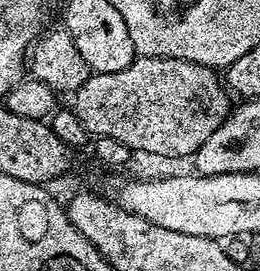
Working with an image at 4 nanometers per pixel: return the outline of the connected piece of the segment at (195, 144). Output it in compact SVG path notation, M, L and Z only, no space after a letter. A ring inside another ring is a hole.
M135 56L134 62L128 67L124 67L124 71L112 71L111 73L96 73L90 76L84 83L84 87L80 87L72 95L72 108L74 114L80 119L80 123L84 123L84 127L94 137L107 137L108 139L120 139L120 143L127 145L131 151L142 149L151 153L154 157L186 157L189 158L204 143L204 139L208 139L208 135L212 135L212 131L216 131L216 127L220 127L220 123L224 123L232 112L231 94L228 92L225 84L220 83L220 77L215 70L210 69L207 65L200 63L192 63L184 59L172 59L171 57L139 57Z

